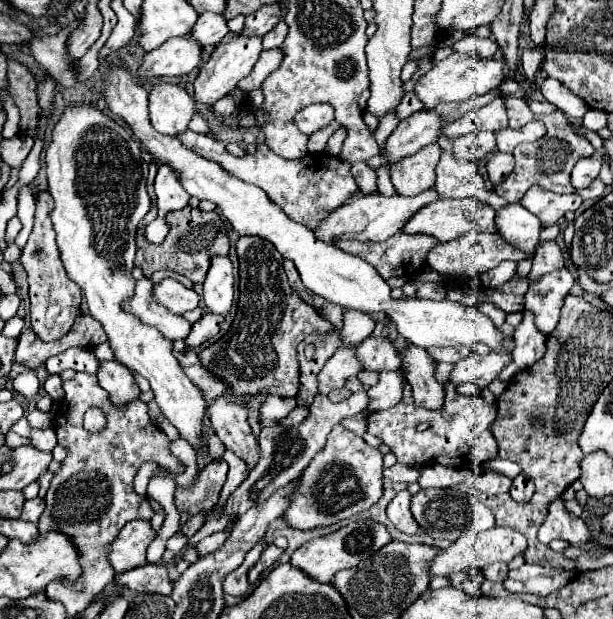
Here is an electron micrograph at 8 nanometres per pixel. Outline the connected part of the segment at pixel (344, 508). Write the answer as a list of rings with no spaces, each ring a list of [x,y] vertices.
[[[343,425],[333,427],[327,435],[325,447],[313,457],[309,467],[301,473],[301,483],[297,483],[297,491],[293,491],[293,503],[289,503],[289,511],[285,511],[283,519],[293,529],[315,529],[327,527],[341,519],[361,513],[379,501],[383,495],[383,453],[347,431]]]

